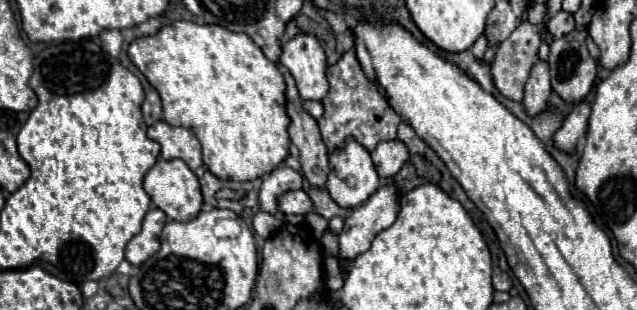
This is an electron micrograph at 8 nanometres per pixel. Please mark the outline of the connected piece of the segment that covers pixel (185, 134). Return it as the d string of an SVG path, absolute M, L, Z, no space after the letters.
M157 122L149 126L147 136L161 146L161 156L165 160L181 158L189 164L191 170L199 168L203 164L201 160L201 144L197 136L189 128L175 128L167 122Z

